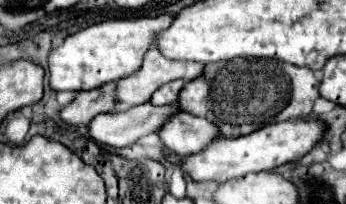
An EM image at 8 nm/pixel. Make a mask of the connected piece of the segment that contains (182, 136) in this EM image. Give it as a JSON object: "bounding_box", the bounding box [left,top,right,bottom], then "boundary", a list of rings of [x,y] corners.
{"bounding_box":[158,111,216,157],"boundary":[[[176,111],[174,117],[168,117],[162,129],[158,129],[158,137],[166,149],[184,157],[202,151],[216,137],[216,125],[208,119]]]}

